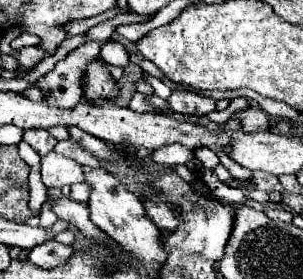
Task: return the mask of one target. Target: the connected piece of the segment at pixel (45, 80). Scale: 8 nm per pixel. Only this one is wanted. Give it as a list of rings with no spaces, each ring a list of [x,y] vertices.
[[[86,42],[80,48],[72,50],[64,60],[60,60],[52,72],[42,76],[36,86],[40,86],[48,100],[58,108],[70,109],[82,97],[84,74],[88,62],[98,58],[100,46],[104,42]]]

